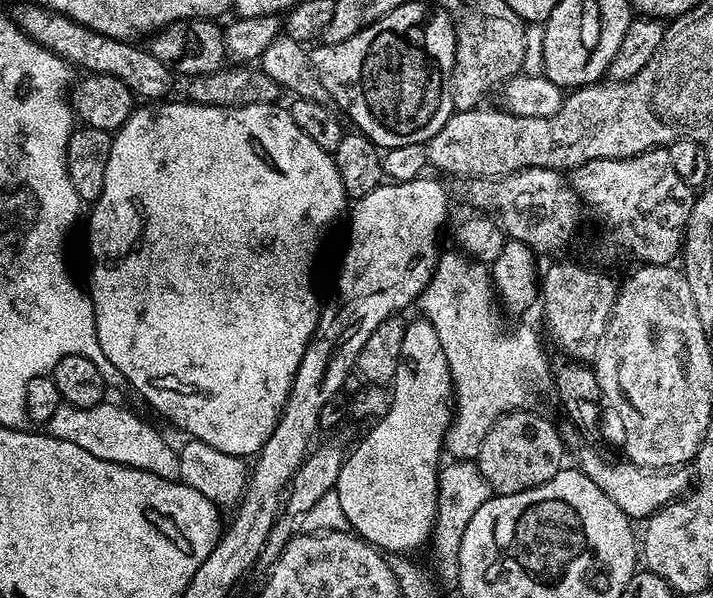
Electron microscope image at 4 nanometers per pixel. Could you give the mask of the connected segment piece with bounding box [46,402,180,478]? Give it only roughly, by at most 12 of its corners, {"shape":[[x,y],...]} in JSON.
{"shape":[[60,403],[47,435],[176,478],[180,457],[128,408]]}

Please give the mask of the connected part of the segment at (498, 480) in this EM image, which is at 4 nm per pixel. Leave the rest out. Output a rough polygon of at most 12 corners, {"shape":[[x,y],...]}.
{"shape":[[535,411],[499,416],[478,463],[519,496],[565,467],[564,440]]}

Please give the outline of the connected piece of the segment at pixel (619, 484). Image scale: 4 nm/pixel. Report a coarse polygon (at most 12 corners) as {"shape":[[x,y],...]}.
{"shape":[[584,452],[578,468],[636,522],[683,497],[688,466],[657,470]]}

